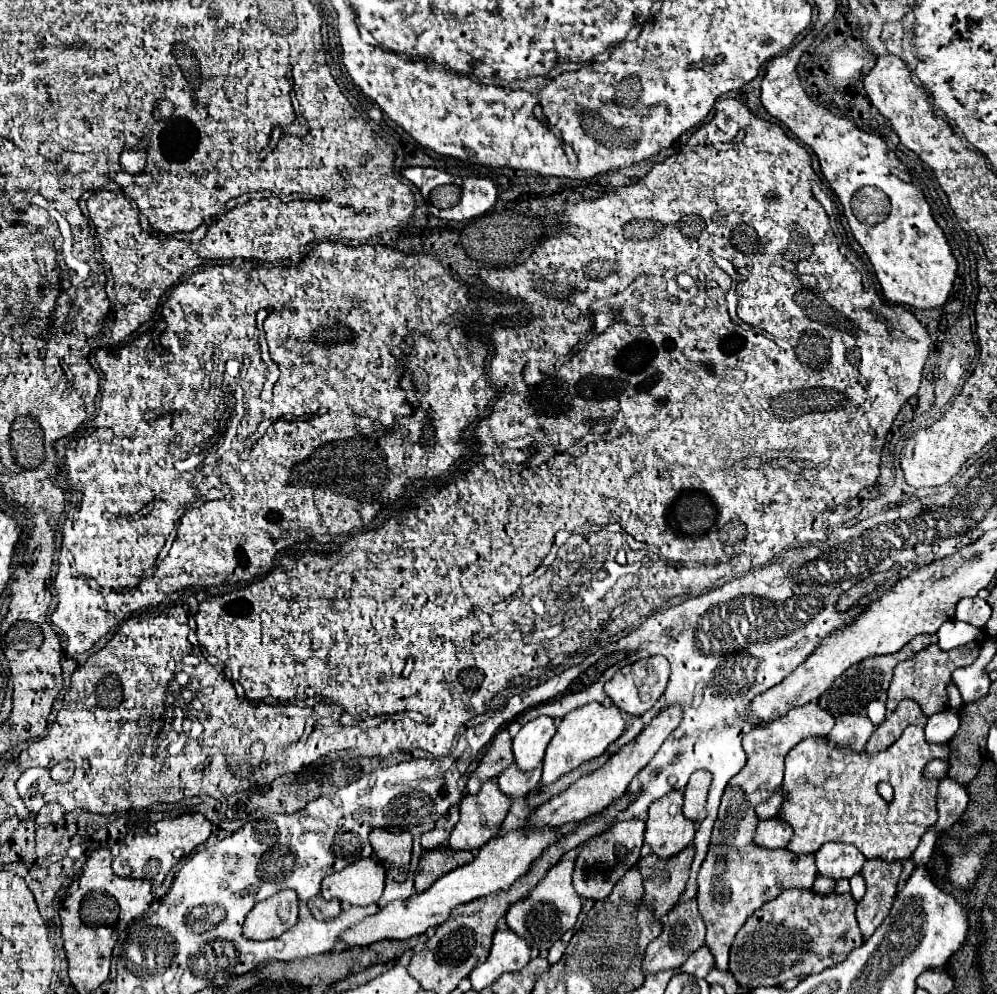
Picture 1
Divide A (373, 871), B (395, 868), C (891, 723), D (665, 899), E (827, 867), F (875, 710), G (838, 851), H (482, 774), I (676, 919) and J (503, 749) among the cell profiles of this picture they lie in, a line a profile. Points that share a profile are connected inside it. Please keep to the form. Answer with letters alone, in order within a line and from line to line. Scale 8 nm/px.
A
B
C
D
E G
F
H J
I

